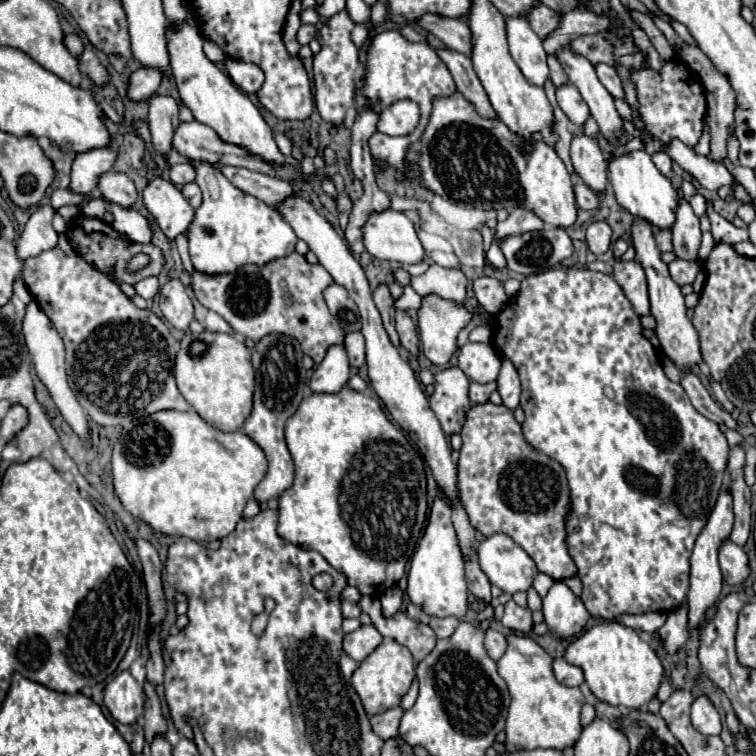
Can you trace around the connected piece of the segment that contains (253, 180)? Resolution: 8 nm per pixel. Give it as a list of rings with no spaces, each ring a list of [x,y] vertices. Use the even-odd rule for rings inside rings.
[[[212,164],[216,170],[220,170],[236,188],[264,200],[268,206],[276,206],[276,200],[280,196],[288,196],[288,192],[294,192],[290,182],[286,180],[276,180],[274,176],[264,176],[260,172],[252,172],[248,168],[236,168],[236,166],[226,166],[226,164]]]

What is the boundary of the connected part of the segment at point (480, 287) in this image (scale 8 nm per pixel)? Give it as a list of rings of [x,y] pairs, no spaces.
[[[490,276],[474,280],[474,294],[476,294],[480,306],[492,316],[496,316],[510,300],[504,292],[502,282],[496,278],[490,278]]]

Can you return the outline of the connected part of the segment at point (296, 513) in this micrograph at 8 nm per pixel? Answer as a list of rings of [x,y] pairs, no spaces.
[[[344,386],[338,394],[312,394],[312,396],[304,398],[300,408],[296,410],[296,414],[286,424],[286,444],[288,444],[288,450],[292,454],[292,458],[294,458],[294,464],[296,464],[296,476],[294,476],[294,484],[280,496],[278,536],[288,540],[294,546],[304,548],[304,550],[320,552],[328,560],[328,564],[332,568],[346,574],[348,584],[358,588],[360,594],[380,596],[386,588],[394,586],[404,576],[406,562],[414,554],[418,538],[420,538],[424,522],[426,522],[426,510],[428,510],[428,504],[426,504],[426,474],[424,474],[424,462],[422,462],[420,454],[408,442],[404,432],[400,428],[396,428],[386,418],[384,410],[380,408],[380,404],[374,398],[370,398],[370,396],[362,394],[362,392],[356,392],[356,390],[348,388],[348,386]]]

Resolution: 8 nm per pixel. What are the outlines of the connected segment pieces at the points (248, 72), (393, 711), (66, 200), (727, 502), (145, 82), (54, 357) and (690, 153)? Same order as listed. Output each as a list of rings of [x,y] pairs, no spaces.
[[[228,58],[226,68],[228,68],[232,82],[238,88],[242,88],[244,92],[258,92],[260,90],[262,82],[264,82],[264,72],[260,72],[260,68],[256,68],[254,64],[246,64],[242,60]]]
[[[390,708],[382,714],[376,714],[370,718],[370,726],[372,730],[382,738],[382,740],[388,740],[388,738],[396,738],[398,736],[398,724],[400,724],[400,718],[402,718],[402,708]]]
[[[66,188],[66,190],[54,190],[50,204],[52,204],[52,208],[54,208],[54,210],[58,210],[60,206],[66,206],[66,204],[82,206],[82,204],[84,204],[84,200],[82,200],[82,196],[76,196],[76,194],[72,194],[72,192]]]
[[[722,490],[712,516],[708,518],[708,524],[704,526],[704,530],[700,532],[700,536],[694,544],[692,558],[690,558],[690,590],[688,590],[688,596],[686,596],[688,628],[690,630],[700,628],[700,624],[706,620],[706,610],[710,610],[718,602],[718,596],[720,596],[720,590],[722,590],[722,572],[720,572],[720,566],[718,566],[718,550],[728,540],[728,536],[732,532],[732,522],[734,522],[732,496]]]
[[[138,68],[136,72],[130,74],[128,78],[128,92],[126,98],[132,102],[140,102],[140,100],[148,100],[154,96],[154,92],[158,90],[162,82],[162,74],[150,68]]]
[[[32,300],[28,306],[26,306],[26,314],[24,314],[24,322],[22,322],[22,334],[24,334],[24,340],[26,340],[26,346],[32,354],[32,360],[34,360],[34,368],[36,368],[36,374],[38,378],[46,384],[46,388],[50,390],[52,394],[52,400],[56,402],[56,406],[60,408],[64,420],[72,426],[72,430],[84,438],[84,442],[90,442],[90,436],[88,436],[88,416],[84,414],[84,410],[80,408],[74,392],[70,390],[68,386],[68,378],[66,378],[66,372],[64,372],[64,344],[60,340],[60,334],[56,332],[54,324],[50,322],[50,318],[42,312],[42,308],[36,304],[36,300]]]
[[[670,140],[666,144],[668,156],[688,174],[692,174],[704,188],[708,190],[718,190],[722,186],[732,188],[732,196],[744,204],[752,204],[752,196],[746,192],[746,188],[734,180],[734,176],[726,170],[724,164],[710,160],[708,156],[696,154],[692,148],[682,144],[680,140]]]

